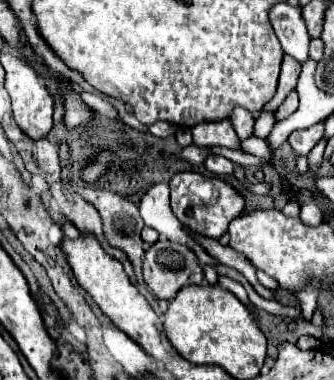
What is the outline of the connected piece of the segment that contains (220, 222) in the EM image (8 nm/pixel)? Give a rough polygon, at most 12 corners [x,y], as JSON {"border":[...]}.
{"border":[[177,172],[173,214],[207,238],[225,234],[245,210],[231,184]]}

